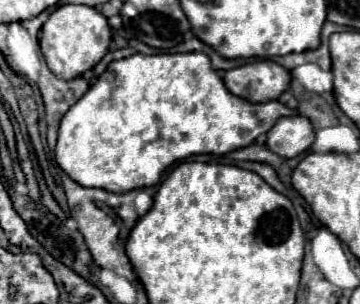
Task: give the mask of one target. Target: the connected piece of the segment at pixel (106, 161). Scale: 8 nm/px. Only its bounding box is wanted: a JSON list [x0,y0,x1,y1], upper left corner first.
[55,52,293,192]

